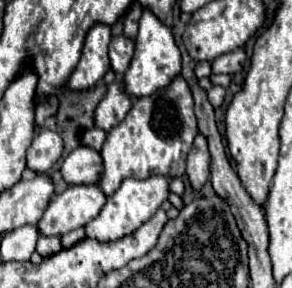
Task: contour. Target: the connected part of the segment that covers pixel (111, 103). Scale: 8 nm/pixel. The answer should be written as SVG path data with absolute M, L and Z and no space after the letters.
M121 83L109 85L109 93L97 105L97 111L95 111L95 127L103 131L111 131L125 119L131 105L133 105L133 99L121 93Z

